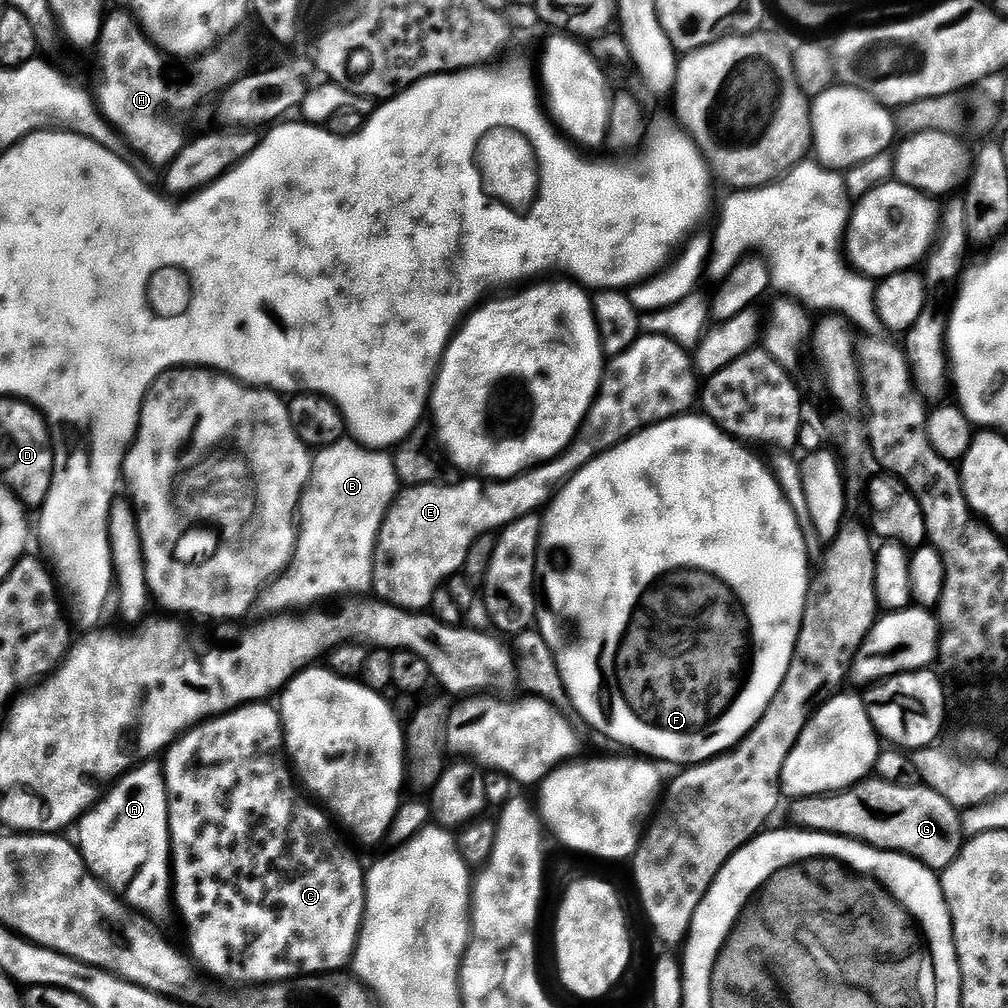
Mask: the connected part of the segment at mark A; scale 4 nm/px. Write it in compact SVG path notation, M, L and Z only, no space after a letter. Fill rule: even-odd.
M140 762L129 768L122 776L111 785L112 788L101 800L97 799L79 819L76 830L78 838L76 842L87 868L95 874L96 879L109 886L112 880L129 880L124 891L127 903L137 911L156 909L164 900L167 892L170 892L171 867L165 868L156 876L156 860L164 860L171 863L171 840L168 826L168 791L164 781L164 770L159 763Z

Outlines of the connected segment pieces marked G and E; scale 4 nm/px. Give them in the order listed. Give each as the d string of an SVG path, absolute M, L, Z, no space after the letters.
M865 778L857 781L847 790L841 790L823 796L798 796L790 804L790 820L797 828L805 832L825 832L835 836L847 836L850 840L861 840L873 850L900 852L912 856L918 862L933 870L943 870L958 858L966 839L960 825L961 813L942 794L920 782L895 784L879 778Z
M641 334L637 336L635 342L622 354L611 357L610 363L605 367L603 376L600 377L600 388L597 389L596 396L592 399L592 405L586 415L584 415L584 420L581 421L580 428L576 431L576 436L569 441L568 446L564 451L553 456L551 460L546 460L543 464L537 464L535 468L529 468L528 471L521 472L519 476L513 476L510 480L485 482L480 478L460 478L464 480L458 481L457 484L440 485L440 482L433 482L431 484L417 484L415 486L405 487L403 491L397 495L396 499L392 501L392 507L389 508L388 512L384 515L384 521L382 522L380 533L376 539L375 553L372 557L372 592L375 593L379 599L383 600L385 604L392 604L395 608L407 608L410 612L424 612L425 609L431 605L432 595L436 592L436 589L440 585L443 585L449 576L457 575L457 573L463 569L460 567L467 562L468 551L471 550L472 543L474 543L483 532L493 531L492 533L495 533L497 530L507 528L509 524L513 524L518 518L533 515L537 510L540 510L536 508L542 507L543 504L555 494L555 492L558 492L561 485L571 480L572 475L574 475L579 468L586 467L589 460L592 460L596 456L600 456L610 448L616 447L621 440L626 440L630 436L635 436L640 429L647 428L649 424L655 424L664 419L687 413L689 409L691 409L688 407L691 406L692 399L694 399L695 396L697 399L698 380L692 373L692 364L685 349L666 336L649 334Z

